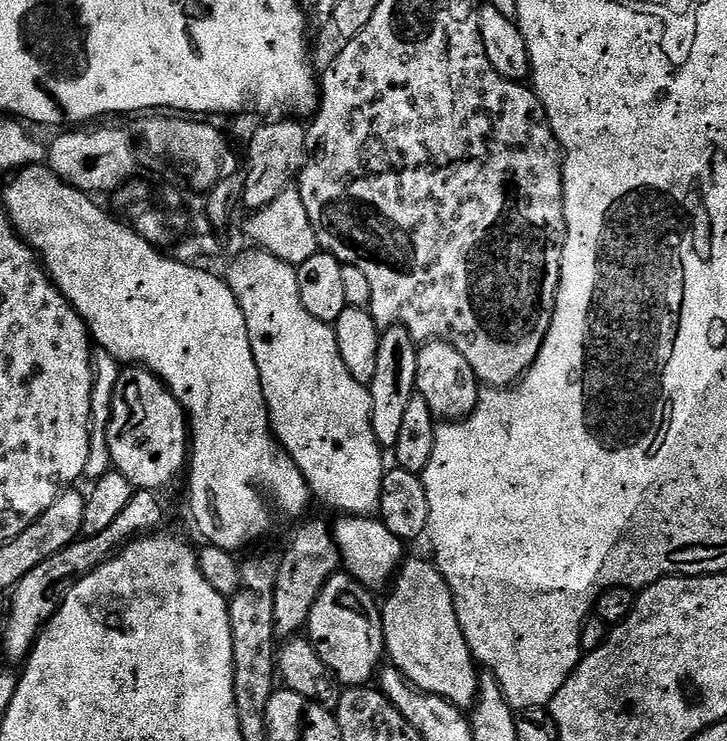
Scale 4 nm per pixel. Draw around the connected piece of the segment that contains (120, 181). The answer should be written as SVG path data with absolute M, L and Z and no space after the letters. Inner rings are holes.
M84 126L79 130L64 130L61 136L56 136L52 140L52 145L48 148L47 167L58 178L62 178L65 184L78 189L80 192L97 194L96 192L112 192L123 189L125 185L133 179L138 165L138 153L134 147L134 140L120 128L96 128L100 126Z

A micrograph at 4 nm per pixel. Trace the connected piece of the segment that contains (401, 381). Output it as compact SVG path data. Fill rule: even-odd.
M402 327L385 328L380 334L378 346L378 366L370 385L372 393L372 425L380 447L395 449L398 433L406 415L406 405L416 395L416 375L418 374L418 342L408 330Z

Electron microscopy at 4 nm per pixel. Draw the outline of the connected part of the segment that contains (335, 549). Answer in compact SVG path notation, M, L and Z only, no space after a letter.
M307 520L300 522L305 524L297 526L296 533L293 534L292 541L284 552L284 557L281 555L278 560L278 578L274 590L274 630L280 638L292 638L305 631L310 610L318 594L322 594L322 586L326 586L328 579L342 568L340 548L336 544L336 537L330 524L324 520Z

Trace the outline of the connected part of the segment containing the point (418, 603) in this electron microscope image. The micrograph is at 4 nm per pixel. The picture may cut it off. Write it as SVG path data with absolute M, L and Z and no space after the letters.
M408 558L401 563L394 579L391 581L390 588L393 588L393 592L389 594L388 601L383 601L382 615L384 617L384 647L391 667L397 668L408 682L414 687L419 688L420 691L428 692L431 696L437 696L443 700L449 700L449 702L455 704L456 707L461 710L468 710L468 707L475 702L476 691L480 688L480 680L476 677L478 665L476 661L472 659L472 651L466 642L466 638L462 634L462 626L458 626L458 614L454 610L454 598L452 597L450 586L446 582L446 578L437 570L435 563L433 563L431 559L411 560L411 558Z

